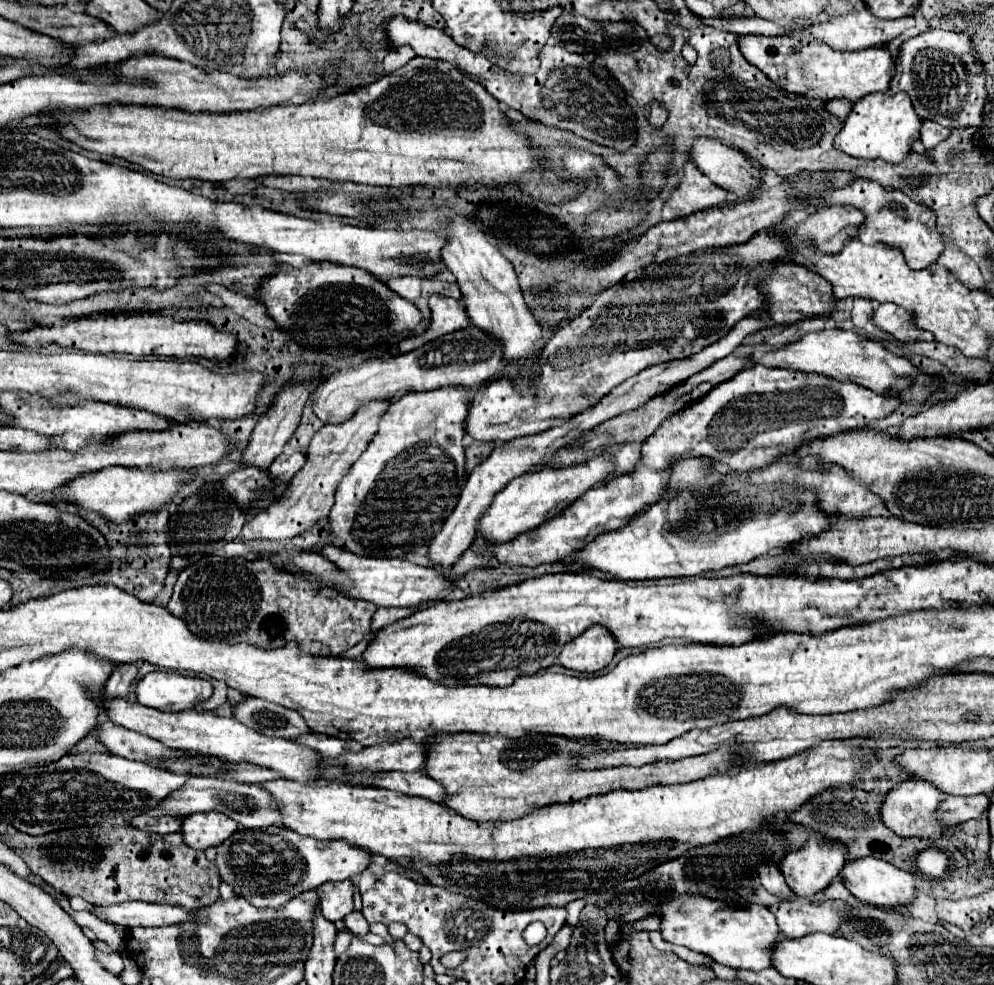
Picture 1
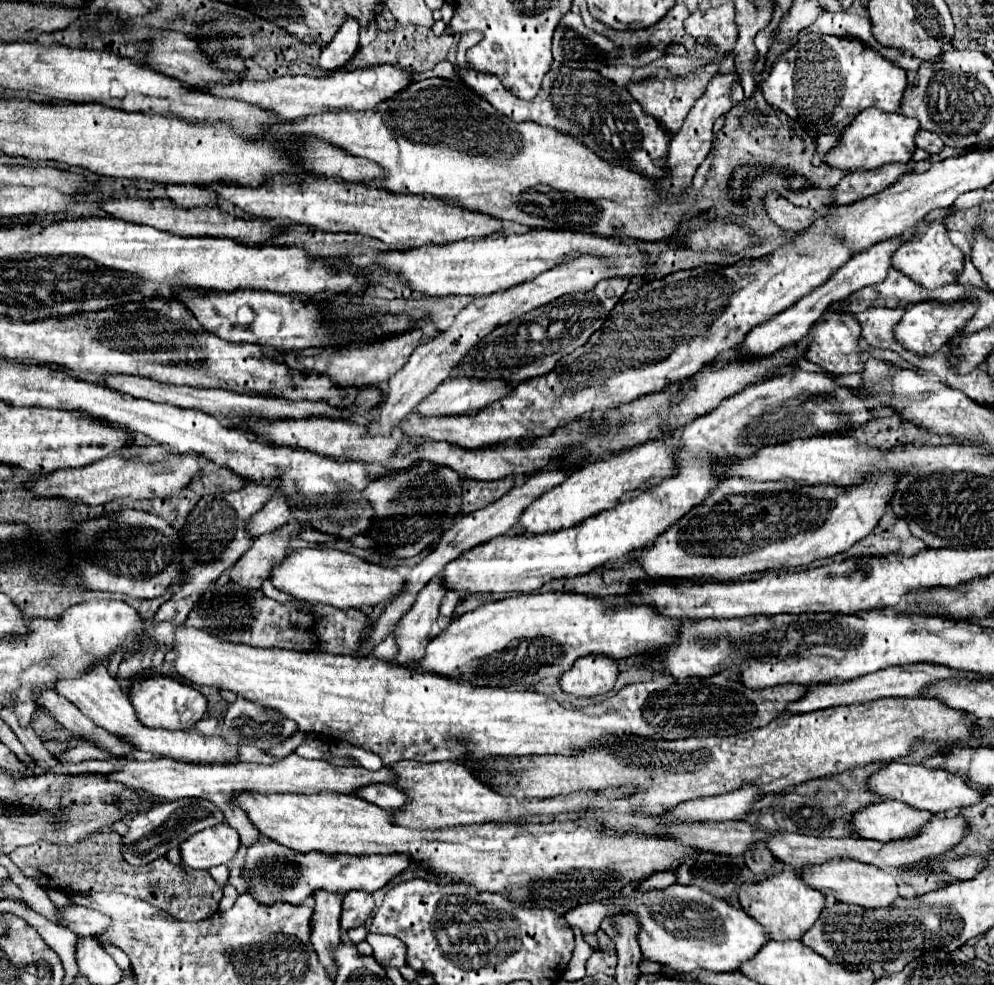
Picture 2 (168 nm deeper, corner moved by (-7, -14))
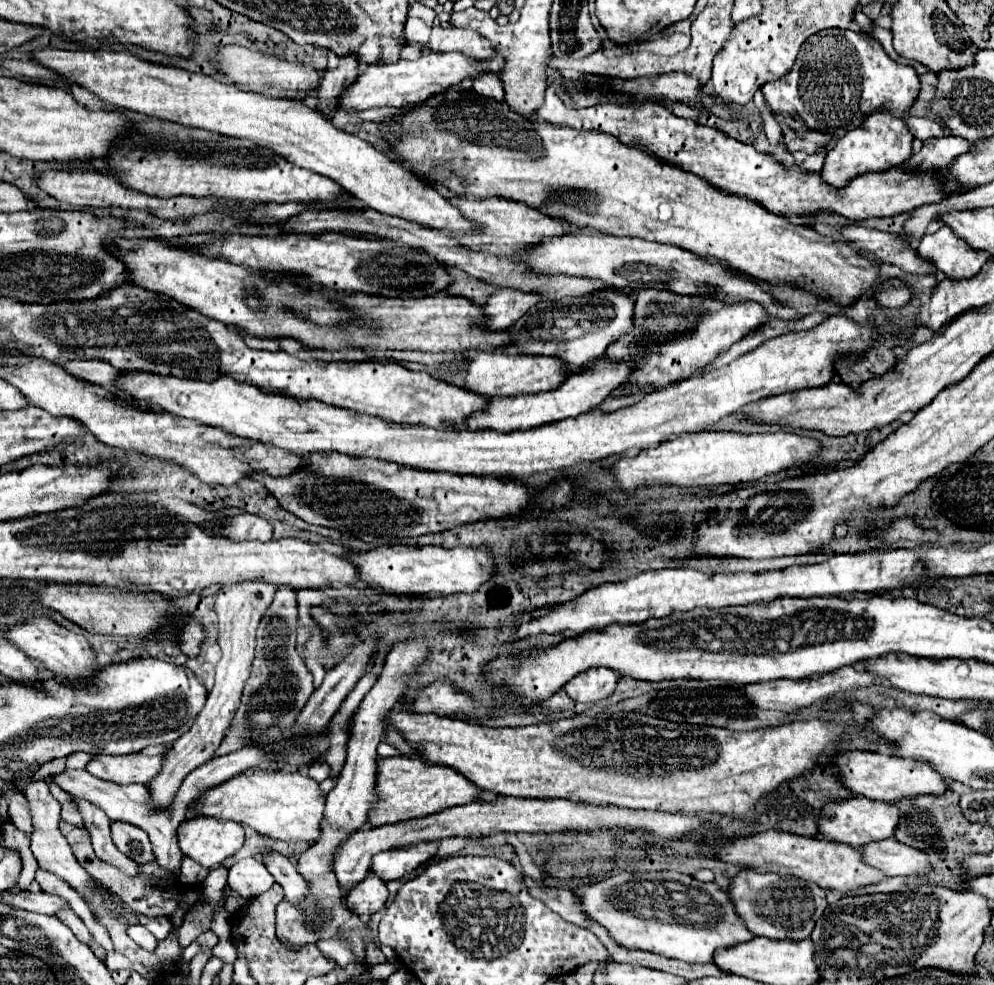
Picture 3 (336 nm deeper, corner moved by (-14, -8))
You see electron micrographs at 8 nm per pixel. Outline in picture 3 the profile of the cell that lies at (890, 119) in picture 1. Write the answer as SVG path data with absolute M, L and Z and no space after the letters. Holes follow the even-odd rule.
M872 113L864 119L860 127L848 131L836 143L836 147L828 151L820 177L830 187L842 189L848 185L848 181L852 181L858 175L898 167L912 155L912 139L912 133L908 133L908 127L904 127L904 119L890 117L890 113Z

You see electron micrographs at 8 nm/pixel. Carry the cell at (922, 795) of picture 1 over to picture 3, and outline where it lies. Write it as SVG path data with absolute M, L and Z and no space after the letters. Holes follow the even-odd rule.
M864 797L834 801L834 803L828 803L820 813L820 833L824 833L826 839L840 841L840 843L846 843L854 849L860 849L870 839L878 841L878 839L892 837L894 829L896 829L898 815L900 815L900 811L896 809L894 803L870 801L870 799L864 799Z

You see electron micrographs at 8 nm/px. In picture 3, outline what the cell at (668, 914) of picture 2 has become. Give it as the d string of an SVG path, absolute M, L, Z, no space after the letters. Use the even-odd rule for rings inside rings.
M676 871L620 873L578 887L574 897L582 913L602 925L620 947L650 951L670 959L710 963L716 949L754 937L732 909L726 891L716 883L702 883Z

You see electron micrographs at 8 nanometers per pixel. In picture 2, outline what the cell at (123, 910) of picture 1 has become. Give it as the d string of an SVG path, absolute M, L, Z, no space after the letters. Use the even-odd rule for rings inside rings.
M73 905L73 907L61 909L61 913L63 913L63 925L69 927L77 935L95 937L95 935L99 935L99 933L103 933L105 929L111 927L109 915L95 911L95 909L89 909L89 907Z

